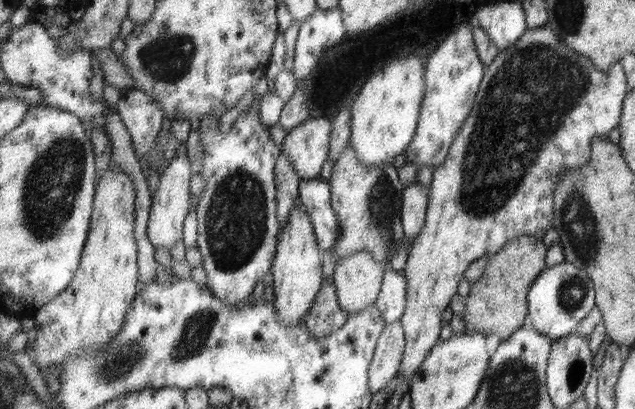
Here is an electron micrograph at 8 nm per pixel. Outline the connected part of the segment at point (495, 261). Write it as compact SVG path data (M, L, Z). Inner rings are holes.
M525 235L489 256L483 277L472 285L471 292L465 297L465 312L460 317L465 323L465 333L481 332L492 336L495 343L516 334L529 318L529 289L548 268L547 252L549 246L541 238Z

